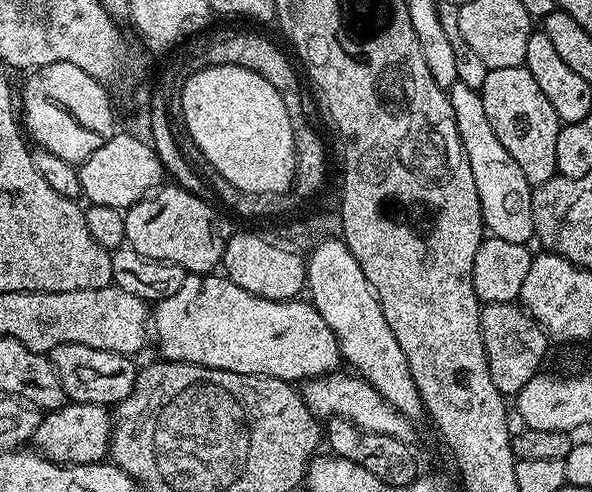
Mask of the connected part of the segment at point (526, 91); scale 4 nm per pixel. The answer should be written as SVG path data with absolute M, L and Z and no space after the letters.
M523 65L489 69L486 83L482 83L479 91L482 107L486 107L486 119L490 119L490 127L494 127L494 135L498 135L502 147L510 151L528 182L535 187L557 176L556 152L562 123L546 95L542 95L534 75L530 75Z

